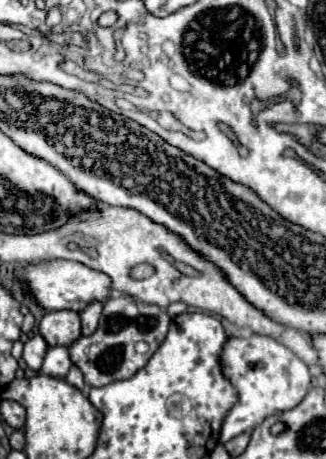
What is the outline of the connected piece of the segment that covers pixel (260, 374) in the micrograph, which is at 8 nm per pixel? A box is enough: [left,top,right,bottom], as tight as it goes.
[220,335,310,443]

